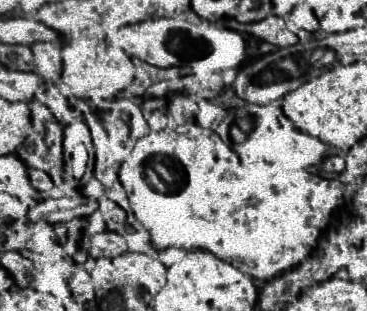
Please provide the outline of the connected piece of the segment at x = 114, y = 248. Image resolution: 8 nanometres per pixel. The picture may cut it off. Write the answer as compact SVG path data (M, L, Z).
M101 232L101 234L95 234L95 248L91 248L91 254L95 258L113 258L113 256L119 256L127 252L127 244L125 244L125 238L117 232Z

